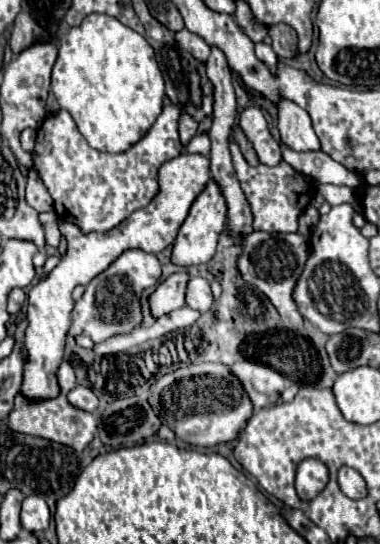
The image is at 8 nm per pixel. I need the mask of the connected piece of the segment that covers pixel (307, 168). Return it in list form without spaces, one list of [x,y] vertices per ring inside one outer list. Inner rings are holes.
[[[279,141],[281,147],[281,157],[299,173],[313,177],[319,183],[333,183],[333,185],[347,185],[347,187],[359,187],[363,185],[363,179],[349,171],[347,167],[343,167],[341,163],[333,161],[331,157],[327,157],[323,151],[293,151],[289,149],[285,143]]]

